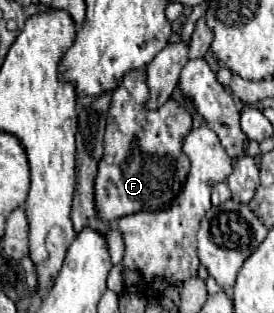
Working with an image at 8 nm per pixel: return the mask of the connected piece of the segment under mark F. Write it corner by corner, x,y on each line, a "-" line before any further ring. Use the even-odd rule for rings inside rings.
131,70
111,94
111,110
105,128
105,156
95,180
95,204
103,220
117,222
121,216
143,210
165,210
183,190
189,158
181,146
191,132
191,112
169,98
159,110
149,110
145,72

